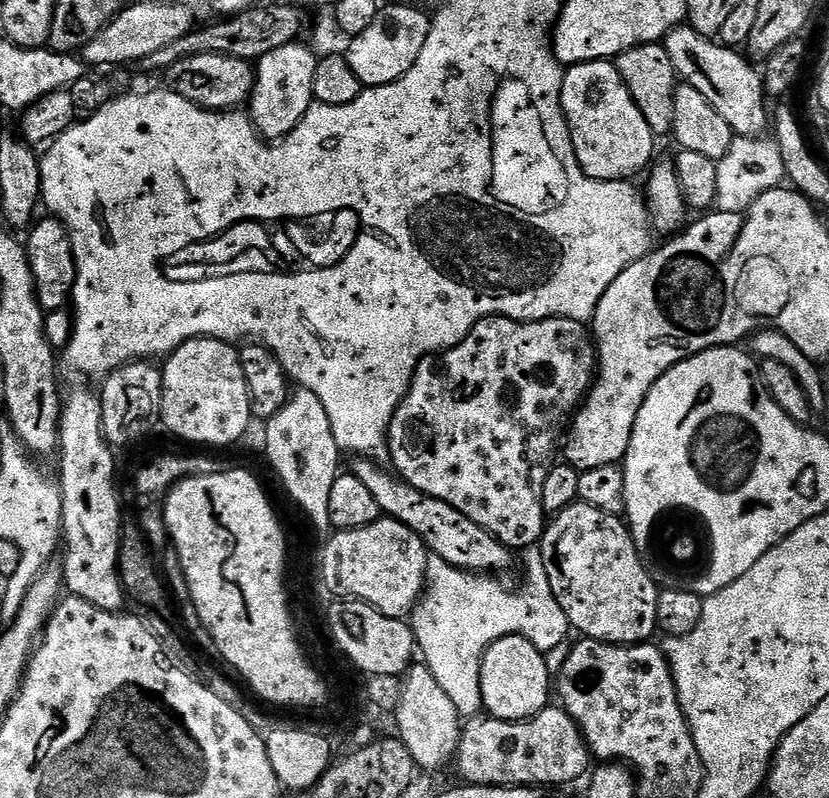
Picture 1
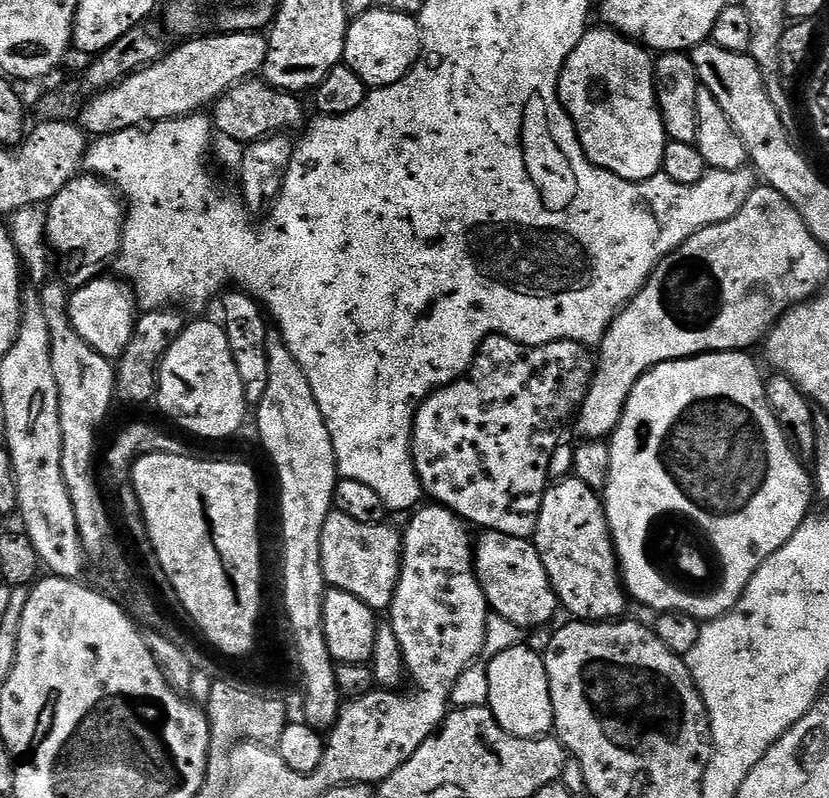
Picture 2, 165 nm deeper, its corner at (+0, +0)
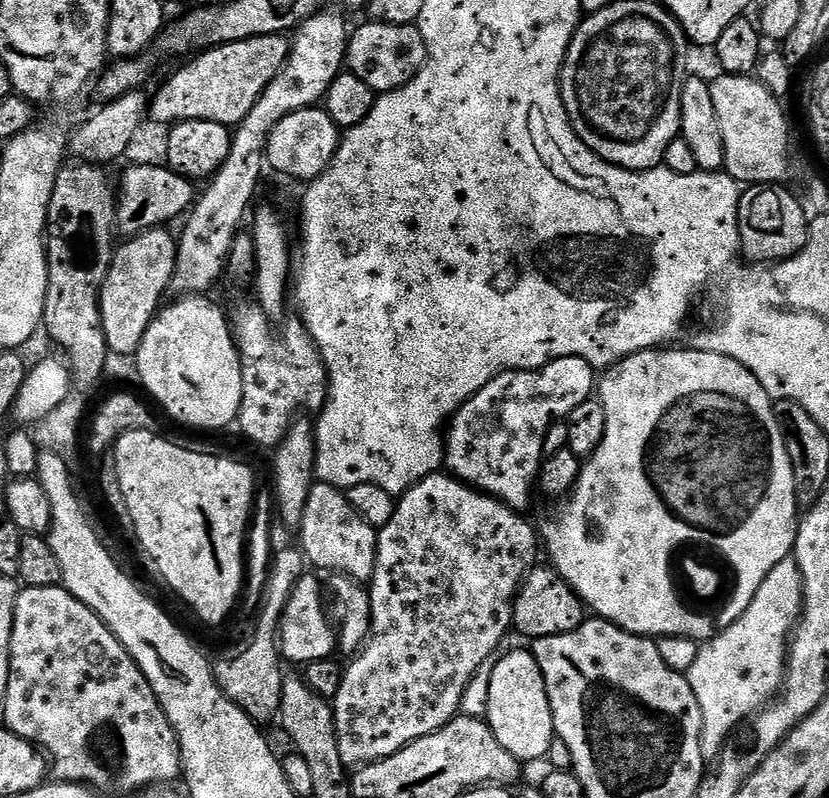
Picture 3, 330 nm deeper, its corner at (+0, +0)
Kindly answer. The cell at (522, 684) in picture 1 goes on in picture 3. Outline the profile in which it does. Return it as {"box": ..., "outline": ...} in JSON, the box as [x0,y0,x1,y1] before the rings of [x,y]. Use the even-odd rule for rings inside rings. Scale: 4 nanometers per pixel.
{"box":[486,650,556,761],"outline":[[[511,650],[504,658],[495,661],[490,668],[489,686],[486,722],[491,726],[494,738],[498,738],[501,746],[514,754],[518,761],[543,761],[556,736],[556,727],[550,710],[550,698],[546,694],[546,682],[531,651]]]}

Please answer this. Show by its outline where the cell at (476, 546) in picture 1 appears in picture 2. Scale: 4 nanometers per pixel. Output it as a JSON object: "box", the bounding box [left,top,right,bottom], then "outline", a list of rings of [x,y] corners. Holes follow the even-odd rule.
{"box":[474,530,558,630],"outline":[[[484,530],[479,535],[474,544],[476,577],[486,594],[489,609],[506,618],[506,622],[514,622],[514,626],[525,630],[550,623],[558,613],[558,601],[535,543],[523,536],[501,532]]]}

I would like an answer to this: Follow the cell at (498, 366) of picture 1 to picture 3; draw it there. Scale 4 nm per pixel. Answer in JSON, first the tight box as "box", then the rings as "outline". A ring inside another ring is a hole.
{"box":[442,356,598,514],"outline":[[[563,356],[557,360],[552,360],[546,366],[535,368],[534,370],[522,370],[521,372],[503,371],[498,373],[493,380],[486,382],[486,386],[482,386],[482,390],[478,390],[478,394],[474,394],[468,399],[457,412],[452,413],[450,419],[446,424],[446,435],[442,440],[442,447],[444,449],[444,462],[447,471],[455,476],[469,488],[474,488],[478,492],[483,492],[486,496],[492,496],[496,500],[501,500],[508,508],[513,508],[516,512],[521,514],[527,513],[528,507],[532,504],[532,491],[535,493],[538,488],[538,481],[540,478],[540,466],[544,463],[546,457],[544,455],[544,443],[546,442],[546,434],[550,430],[552,424],[558,424],[567,421],[570,413],[582,406],[582,402],[593,399],[594,389],[598,384],[597,369],[590,366],[590,362],[586,362],[577,356]]]}

